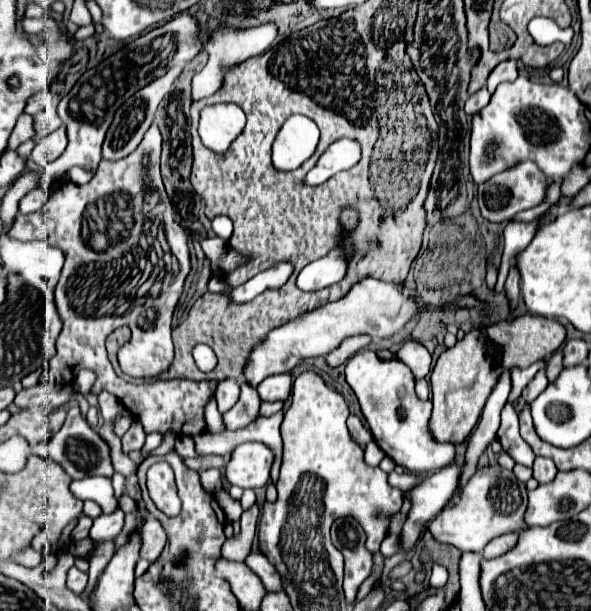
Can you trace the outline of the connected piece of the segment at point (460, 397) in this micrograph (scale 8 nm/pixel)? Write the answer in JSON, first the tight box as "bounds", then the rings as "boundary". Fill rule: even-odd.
{"bounds":[430,313,566,443],"boundary":[[[526,313],[512,321],[500,321],[486,327],[474,327],[452,349],[446,349],[432,371],[432,417],[430,435],[438,443],[464,443],[478,423],[482,407],[498,381],[502,369],[528,367],[534,361],[548,359],[566,339],[566,327],[558,319]]]}

